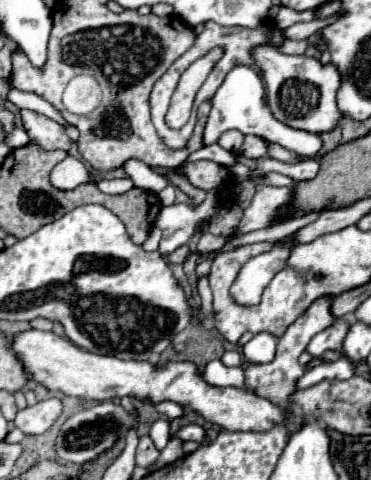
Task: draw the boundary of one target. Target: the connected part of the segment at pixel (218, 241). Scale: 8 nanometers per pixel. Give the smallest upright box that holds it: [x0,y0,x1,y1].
[197,233,223,251]

